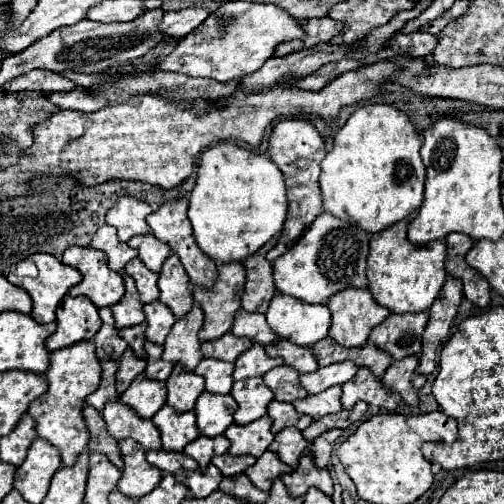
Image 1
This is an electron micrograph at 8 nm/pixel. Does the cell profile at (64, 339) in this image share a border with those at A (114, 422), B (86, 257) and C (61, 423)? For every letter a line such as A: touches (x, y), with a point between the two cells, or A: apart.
A: apart
B: touches (84, 296)
C: touches (70, 344)

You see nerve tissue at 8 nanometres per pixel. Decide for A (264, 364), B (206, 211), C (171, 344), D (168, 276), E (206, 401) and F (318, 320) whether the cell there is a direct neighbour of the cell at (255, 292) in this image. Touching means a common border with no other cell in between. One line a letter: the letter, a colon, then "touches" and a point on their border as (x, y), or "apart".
A: apart
B: touches (253, 252)
C: apart
D: apart
E: apart
F: touches (269, 303)

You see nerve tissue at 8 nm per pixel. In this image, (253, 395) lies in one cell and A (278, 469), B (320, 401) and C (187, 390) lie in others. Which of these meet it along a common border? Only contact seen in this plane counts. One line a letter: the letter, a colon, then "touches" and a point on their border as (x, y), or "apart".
A: apart
B: apart
C: apart

